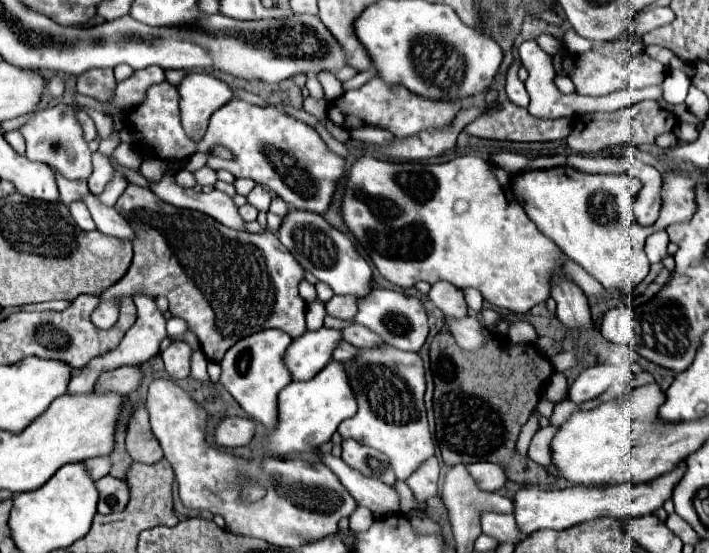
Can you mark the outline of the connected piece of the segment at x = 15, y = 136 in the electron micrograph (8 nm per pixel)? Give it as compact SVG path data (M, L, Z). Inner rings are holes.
M8 131L8 133L4 133L4 137L18 155L24 155L24 137L20 135L20 131Z

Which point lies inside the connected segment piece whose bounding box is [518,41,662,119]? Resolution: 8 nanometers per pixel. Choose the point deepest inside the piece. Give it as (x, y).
(546, 102)

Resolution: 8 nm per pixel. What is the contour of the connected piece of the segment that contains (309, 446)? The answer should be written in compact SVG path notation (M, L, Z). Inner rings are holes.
M330 361L316 377L308 381L292 381L284 391L280 391L280 419L276 431L268 431L264 445L272 455L302 453L320 447L330 441L338 425L356 415L358 403L350 387L346 365L342 361Z

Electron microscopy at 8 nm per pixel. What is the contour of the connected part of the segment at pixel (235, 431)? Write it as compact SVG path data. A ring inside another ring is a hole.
M226 417L214 433L214 441L220 447L240 447L254 439L256 421L248 417Z

